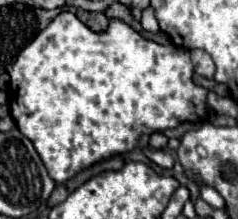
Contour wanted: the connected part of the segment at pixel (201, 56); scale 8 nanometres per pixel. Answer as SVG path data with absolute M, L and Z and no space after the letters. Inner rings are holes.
M192 49L190 53L192 53L194 71L198 75L202 75L202 77L212 79L214 77L214 61L212 61L212 57L206 51L202 51L202 49Z

